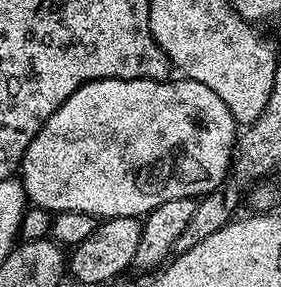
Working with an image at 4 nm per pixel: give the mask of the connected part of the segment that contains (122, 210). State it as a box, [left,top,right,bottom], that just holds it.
[19,77,239,219]

